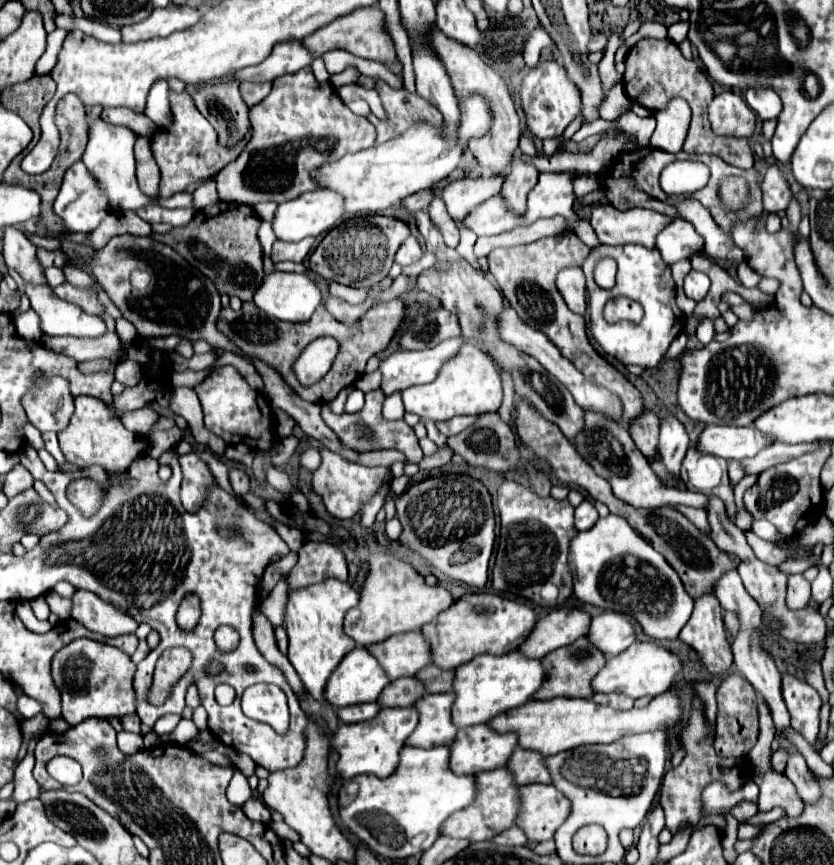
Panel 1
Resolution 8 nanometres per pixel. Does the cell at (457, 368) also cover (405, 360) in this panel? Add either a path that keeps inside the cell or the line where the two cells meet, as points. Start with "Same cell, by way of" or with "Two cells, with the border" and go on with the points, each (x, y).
Two cells, with the border (401, 392), (405, 391), (408, 387), (428, 384), (437, 379), (442, 367), (447, 362), (450, 362), (450, 359), (457, 358), (465, 340)

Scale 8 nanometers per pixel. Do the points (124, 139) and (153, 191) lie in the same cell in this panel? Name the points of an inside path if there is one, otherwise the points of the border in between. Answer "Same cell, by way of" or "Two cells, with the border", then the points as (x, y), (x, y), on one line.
Two cells, with the border (137, 136), (137, 143), (133, 150), (135, 155), (135, 172), (140, 191), (147, 195), (148, 199)

